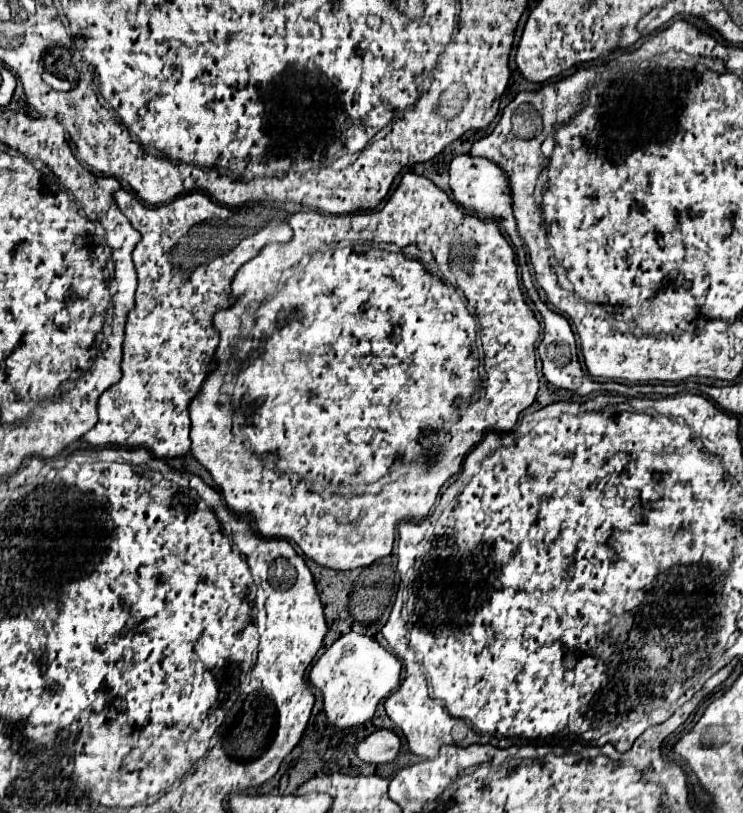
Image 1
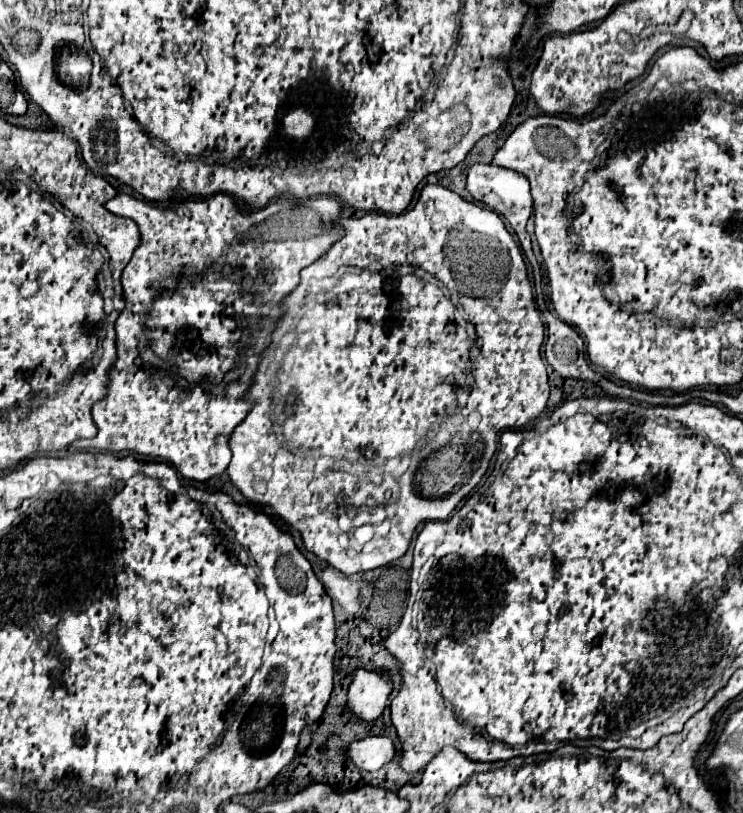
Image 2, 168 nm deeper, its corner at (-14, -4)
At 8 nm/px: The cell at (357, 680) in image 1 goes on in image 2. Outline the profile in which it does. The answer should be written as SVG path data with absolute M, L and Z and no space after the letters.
M358 666L348 688L346 708L360 720L374 722L382 716L392 688L392 678L384 668Z

